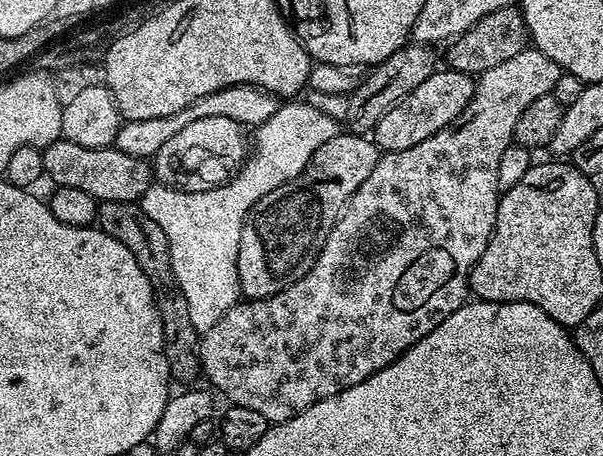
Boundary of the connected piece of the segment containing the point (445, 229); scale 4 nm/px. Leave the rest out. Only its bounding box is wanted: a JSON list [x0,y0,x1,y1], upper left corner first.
[197,47,561,423]

